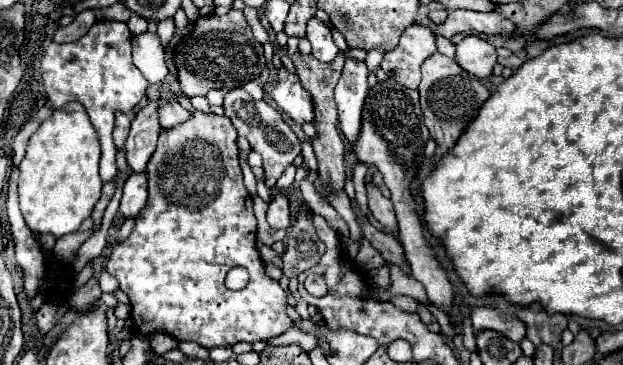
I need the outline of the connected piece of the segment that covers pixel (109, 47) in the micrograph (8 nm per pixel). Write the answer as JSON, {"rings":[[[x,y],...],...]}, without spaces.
{"rings":[[[96,21],[92,25],[92,29],[88,31],[88,35],[84,35],[80,41],[76,43],[50,43],[50,47],[46,49],[44,57],[42,57],[42,81],[44,81],[44,89],[48,95],[48,101],[52,103],[54,109],[70,103],[70,101],[78,101],[84,105],[96,133],[102,145],[102,159],[100,159],[100,177],[102,181],[112,181],[116,177],[116,147],[112,141],[112,129],[114,129],[114,113],[120,109],[124,113],[128,113],[146,93],[148,81],[144,79],[144,75],[136,69],[136,65],[132,63],[132,33],[128,31],[128,25],[122,21]]]}

